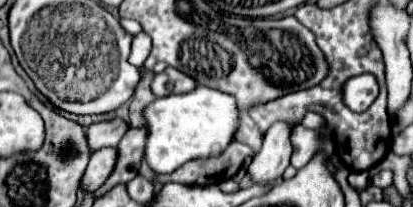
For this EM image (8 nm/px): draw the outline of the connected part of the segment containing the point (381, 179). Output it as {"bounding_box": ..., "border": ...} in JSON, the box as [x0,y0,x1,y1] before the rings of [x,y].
{"bounding_box":[371,169,393,189],"border":[[[387,169],[385,171],[379,171],[379,173],[375,173],[371,177],[371,183],[377,185],[377,187],[381,187],[381,189],[385,189],[385,187],[389,187],[393,183],[393,173],[387,171]]]}

